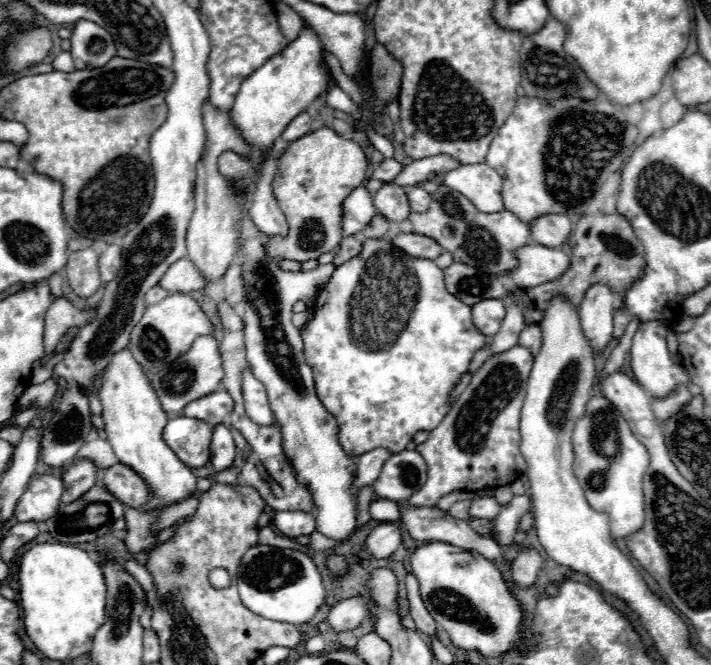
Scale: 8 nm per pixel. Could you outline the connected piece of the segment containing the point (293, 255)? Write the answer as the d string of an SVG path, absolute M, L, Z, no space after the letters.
M328 127L292 141L278 161L278 175L274 181L274 195L286 215L288 233L268 237L266 255L308 261L338 247L342 241L342 203L352 187L364 183L366 167L368 163L362 147Z

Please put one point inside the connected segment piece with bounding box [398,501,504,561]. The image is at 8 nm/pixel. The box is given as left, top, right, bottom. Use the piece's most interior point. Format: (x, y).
(425, 524)

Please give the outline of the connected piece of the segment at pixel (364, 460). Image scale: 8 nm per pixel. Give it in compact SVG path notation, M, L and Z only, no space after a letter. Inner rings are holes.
M376 447L376 449L372 449L372 451L368 451L368 453L364 453L364 455L360 455L358 459L356 459L356 479L354 479L354 485L360 489L360 487L364 487L364 485L372 485L376 479L378 479L378 475L380 475L380 469L382 469L382 465L386 463L386 459L390 457L392 453L388 451L388 449L384 449L384 447Z

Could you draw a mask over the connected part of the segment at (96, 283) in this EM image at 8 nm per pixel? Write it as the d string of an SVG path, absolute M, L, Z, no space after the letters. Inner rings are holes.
M86 247L70 253L66 263L66 277L76 295L94 295L102 285L98 275L98 251L94 247Z

